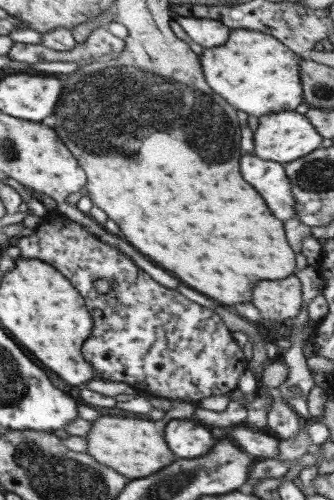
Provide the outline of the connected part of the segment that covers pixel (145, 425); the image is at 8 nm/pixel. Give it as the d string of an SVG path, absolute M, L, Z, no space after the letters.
M180 399L170 400L171 406L165 412L161 420L152 423L144 419L130 419L130 417L98 417L96 421L90 423L90 431L86 433L86 453L102 463L114 469L116 473L123 475L128 480L146 477L174 461L174 455L168 451L164 439L162 439L162 429L166 421L173 418L188 418L193 415L195 406L184 403Z

